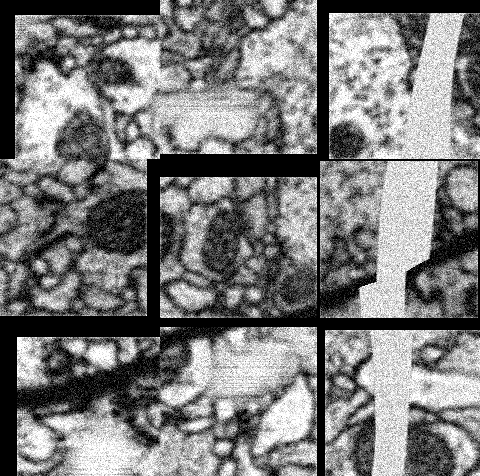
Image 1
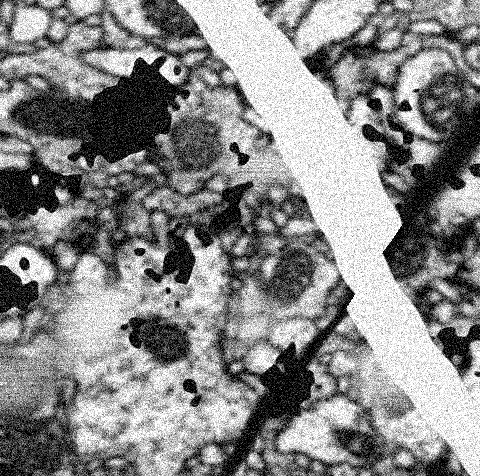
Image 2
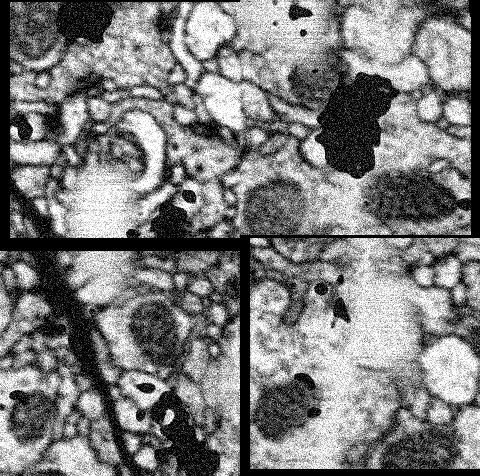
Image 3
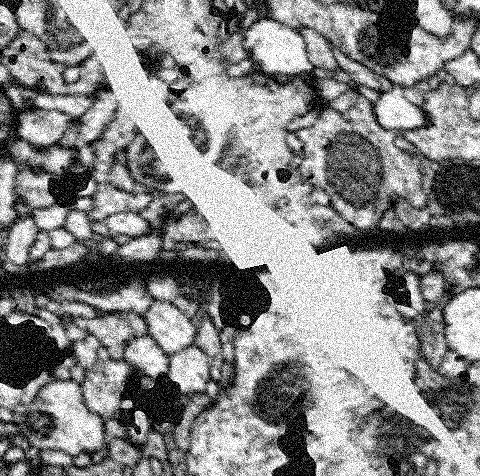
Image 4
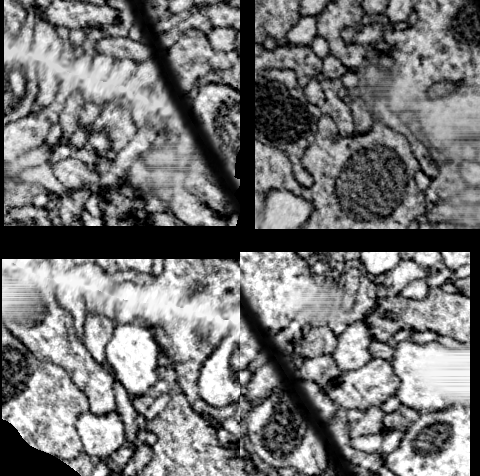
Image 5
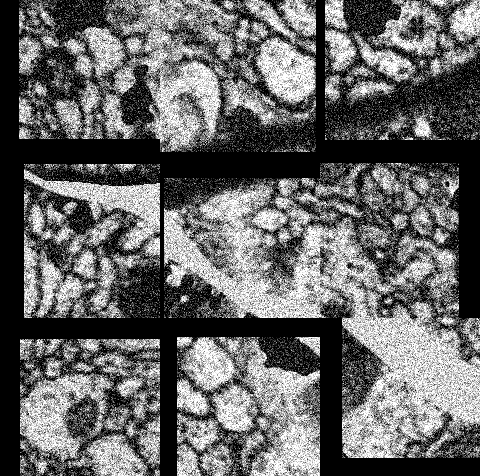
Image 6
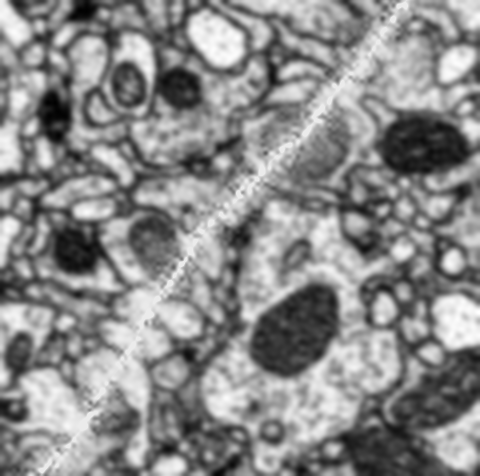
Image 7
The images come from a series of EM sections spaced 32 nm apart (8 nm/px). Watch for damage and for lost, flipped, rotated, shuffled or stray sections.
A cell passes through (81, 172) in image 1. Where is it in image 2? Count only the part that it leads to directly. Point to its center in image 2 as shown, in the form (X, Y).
(444, 310)

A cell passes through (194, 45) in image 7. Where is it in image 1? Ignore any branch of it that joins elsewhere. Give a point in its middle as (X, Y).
(290, 419)

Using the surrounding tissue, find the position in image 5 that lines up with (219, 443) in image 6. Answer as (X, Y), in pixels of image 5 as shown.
(305, 355)

